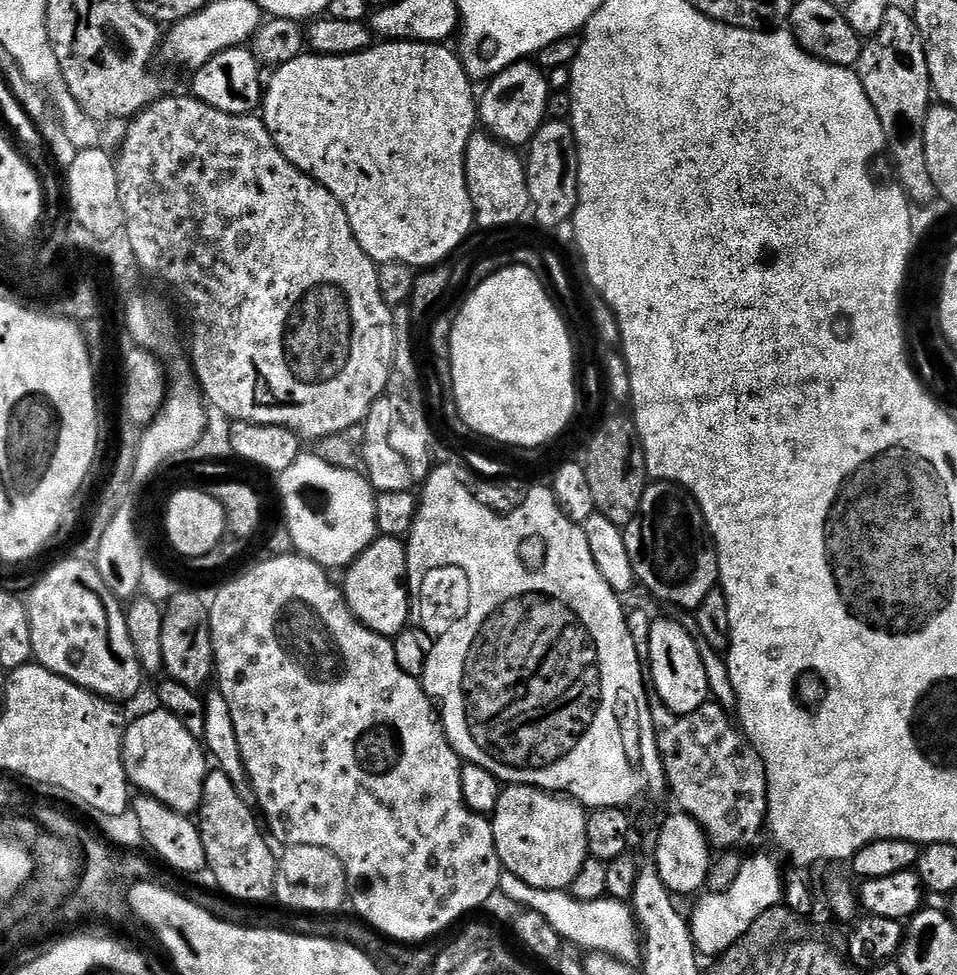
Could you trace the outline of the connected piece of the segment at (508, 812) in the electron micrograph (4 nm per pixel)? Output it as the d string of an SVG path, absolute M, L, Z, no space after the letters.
M514 784L505 787L498 798L498 806L490 816L494 830L494 846L503 871L517 875L522 882L538 890L558 891L571 889L582 862L589 858L586 842L586 822L588 812L571 798L544 791L543 788L531 788L529 784Z

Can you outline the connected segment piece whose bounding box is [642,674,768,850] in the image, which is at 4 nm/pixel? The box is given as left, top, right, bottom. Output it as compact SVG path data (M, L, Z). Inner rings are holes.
M646 674L642 686L647 693L648 716L652 719L650 730L656 736L655 747L664 767L667 791L676 799L675 807L698 822L708 835L709 845L719 848L748 848L763 833L768 819L768 775L762 758L748 742L747 736L730 717L729 709L718 703L706 702L691 716L678 716L658 698L654 678Z

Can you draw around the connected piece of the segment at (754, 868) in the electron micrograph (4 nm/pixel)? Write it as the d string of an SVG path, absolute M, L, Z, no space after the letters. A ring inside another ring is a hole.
M756 856L737 870L732 885L725 892L707 892L705 891L699 897L701 900L693 906L692 916L690 912L690 931L697 953L701 957L717 958L723 955L727 948L734 946L734 942L738 942L738 938L742 938L742 934L750 930L750 926L759 916L781 903L786 884L774 861L767 860L764 856Z

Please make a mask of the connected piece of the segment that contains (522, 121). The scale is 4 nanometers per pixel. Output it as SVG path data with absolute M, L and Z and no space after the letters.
M536 62L511 64L487 81L485 88L478 96L478 120L483 131L509 146L531 144L548 115L550 89L545 69Z

